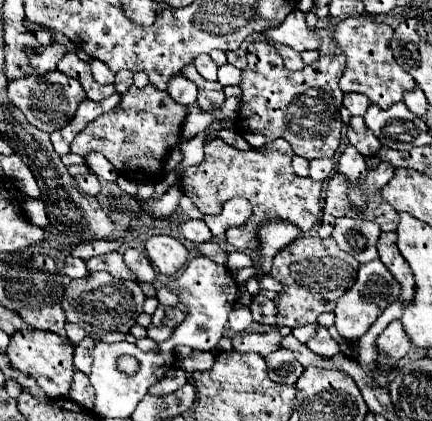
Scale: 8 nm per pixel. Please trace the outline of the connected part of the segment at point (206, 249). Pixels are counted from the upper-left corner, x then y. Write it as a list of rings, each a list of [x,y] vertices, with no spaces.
[[[209,241],[209,243],[199,243],[199,245],[195,245],[197,247],[197,251],[201,253],[201,255],[207,255],[207,257],[211,257],[213,261],[217,261],[217,263],[223,263],[225,265],[225,261],[227,261],[227,253],[215,243],[215,241]]]

